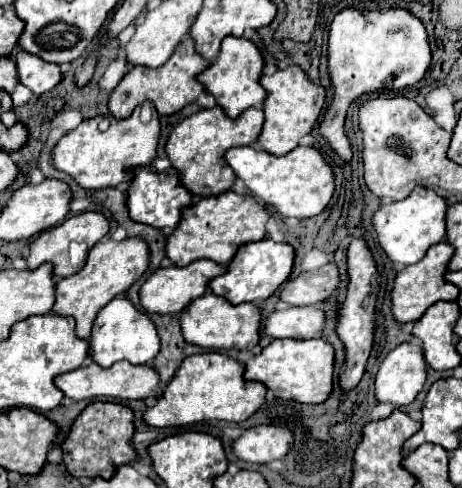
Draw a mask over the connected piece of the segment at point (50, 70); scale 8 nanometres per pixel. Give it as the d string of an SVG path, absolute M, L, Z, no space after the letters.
M18 51L16 55L18 81L26 85L32 93L42 95L60 83L60 67L56 63L46 63L36 55L28 55L26 51Z

